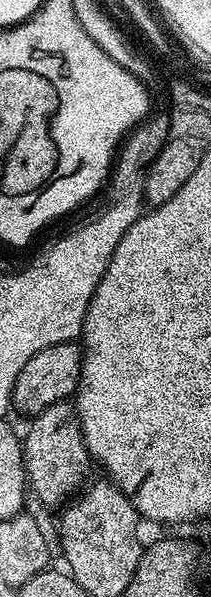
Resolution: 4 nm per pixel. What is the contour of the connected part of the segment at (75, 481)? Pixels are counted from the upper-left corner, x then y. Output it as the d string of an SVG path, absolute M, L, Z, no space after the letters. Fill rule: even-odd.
M59 401L48 405L48 409L33 416L29 423L30 428L26 435L24 431L24 438L21 440L22 460L26 463L29 490L33 498L35 495L44 506L61 508L67 500L83 490L87 482L86 463L91 462L78 424L78 413L69 402Z

